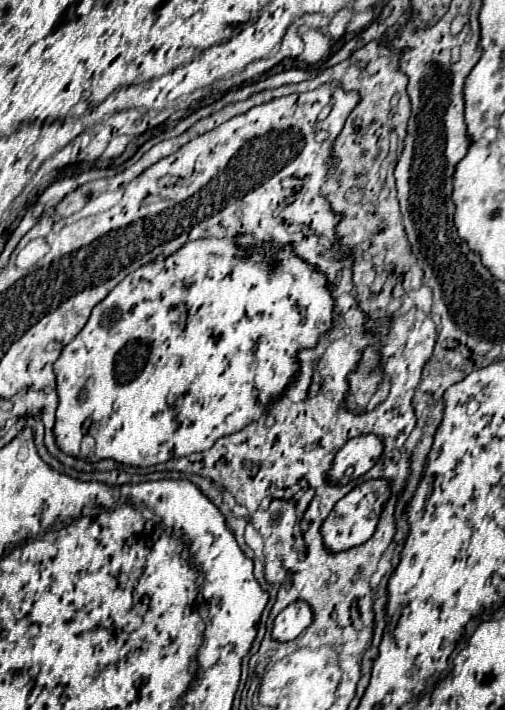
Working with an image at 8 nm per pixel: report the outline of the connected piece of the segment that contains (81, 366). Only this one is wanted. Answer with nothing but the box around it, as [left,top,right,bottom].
[55,237,335,467]

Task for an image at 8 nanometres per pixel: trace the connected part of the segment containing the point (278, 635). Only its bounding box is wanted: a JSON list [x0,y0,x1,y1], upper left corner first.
[271,601,313,643]

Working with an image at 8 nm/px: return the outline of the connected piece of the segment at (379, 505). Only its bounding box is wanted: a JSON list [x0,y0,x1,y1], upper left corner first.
[321,481,387,553]

